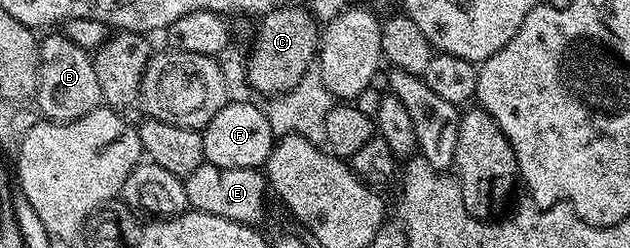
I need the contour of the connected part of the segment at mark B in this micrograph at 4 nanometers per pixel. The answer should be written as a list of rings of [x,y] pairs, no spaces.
[[[65,34],[41,37],[38,46],[38,90],[36,101],[45,119],[50,122],[67,124],[69,120],[84,118],[92,110],[103,107],[100,82],[96,79],[93,55],[85,52]]]

